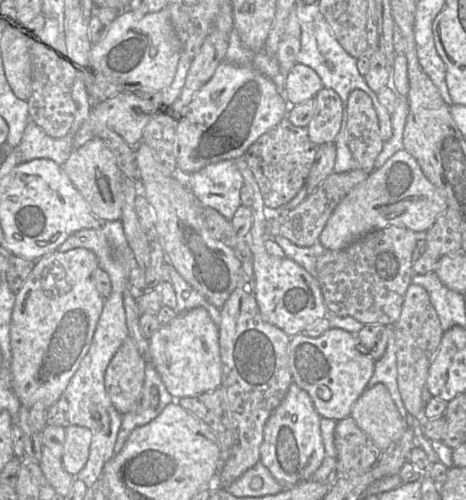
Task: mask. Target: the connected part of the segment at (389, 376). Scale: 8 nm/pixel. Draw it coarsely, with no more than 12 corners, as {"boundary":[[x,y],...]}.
{"boundary":[[394,328],[385,353],[375,361],[366,389],[387,387],[400,415],[408,422],[398,388]]}

